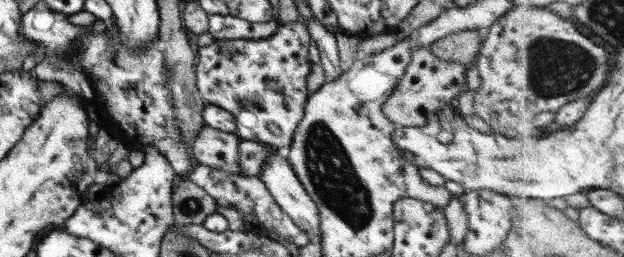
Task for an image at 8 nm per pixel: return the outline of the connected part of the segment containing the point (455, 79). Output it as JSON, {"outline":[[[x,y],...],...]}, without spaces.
{"outline":[[[418,45],[412,51],[412,60],[403,72],[398,85],[393,88],[391,96],[383,103],[382,112],[391,123],[403,127],[421,127],[435,118],[437,109],[447,105],[455,95],[465,91],[465,66],[459,62],[438,60],[429,53],[427,47]]]}

